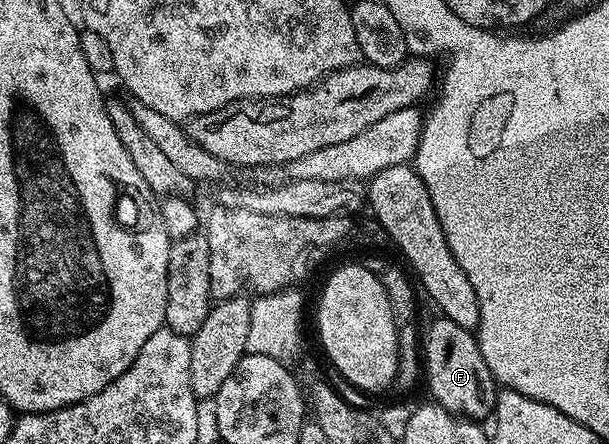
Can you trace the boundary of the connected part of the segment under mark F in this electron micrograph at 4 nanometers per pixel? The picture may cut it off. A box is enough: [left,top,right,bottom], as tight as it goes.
[420,316,500,420]

